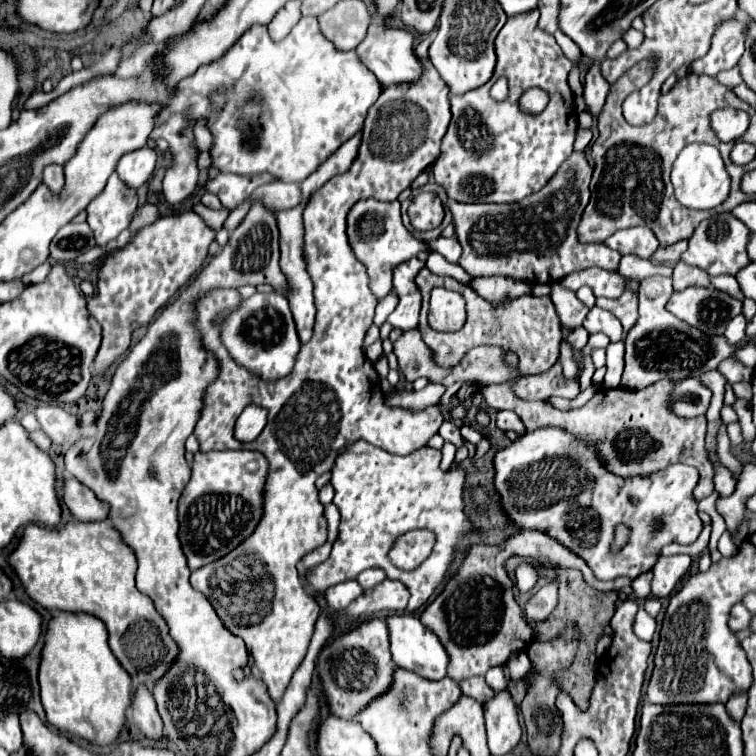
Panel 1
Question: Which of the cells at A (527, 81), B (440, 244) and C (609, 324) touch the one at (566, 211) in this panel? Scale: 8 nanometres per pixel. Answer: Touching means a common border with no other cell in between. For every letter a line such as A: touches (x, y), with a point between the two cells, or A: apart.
A: touches (516, 200)
B: touches (460, 247)
C: apart

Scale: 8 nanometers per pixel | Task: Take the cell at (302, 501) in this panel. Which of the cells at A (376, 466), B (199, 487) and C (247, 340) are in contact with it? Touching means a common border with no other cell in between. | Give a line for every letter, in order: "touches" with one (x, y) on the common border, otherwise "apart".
A: touches (376, 446)
B: touches (261, 498)
C: touches (248, 368)

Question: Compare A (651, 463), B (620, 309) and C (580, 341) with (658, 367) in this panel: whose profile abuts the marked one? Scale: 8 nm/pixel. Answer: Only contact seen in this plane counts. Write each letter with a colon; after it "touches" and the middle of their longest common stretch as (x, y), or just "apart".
A: touches (647, 386)
B: touches (637, 317)
C: apart

